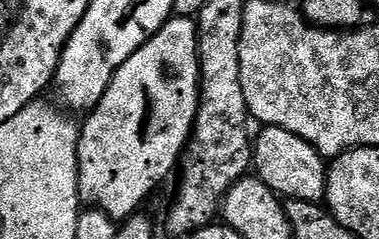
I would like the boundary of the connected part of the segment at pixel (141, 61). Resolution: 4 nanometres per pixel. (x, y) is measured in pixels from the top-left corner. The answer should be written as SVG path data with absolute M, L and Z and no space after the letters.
M170 16L164 27L157 33L153 34L153 38L147 43L143 43L143 47L139 47L131 55L131 59L127 59L127 63L123 63L123 67L119 67L119 71L111 79L111 83L105 88L103 99L99 99L99 103L88 114L89 117L80 126L81 138L77 144L77 186L81 192L82 202L86 206L94 209L101 209L113 221L118 223L128 219L132 213L138 212L142 208L141 205L153 192L157 189L157 184L168 175L169 172L178 168L179 162L182 160L185 146L189 144L189 138L193 132L193 124L197 118L197 108L201 102L201 56L199 55L199 43L197 42L197 23L192 17Z

